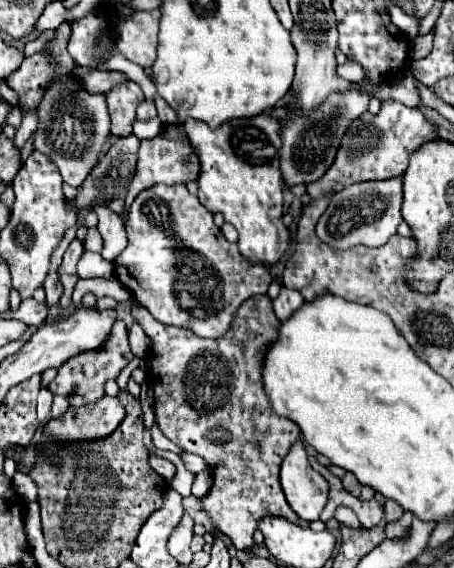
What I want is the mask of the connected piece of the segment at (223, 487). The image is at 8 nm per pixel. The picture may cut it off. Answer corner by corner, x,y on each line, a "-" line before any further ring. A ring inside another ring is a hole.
258,294
242,302
236,314
236,318
242,318
242,346
234,342
230,336
210,340
200,338
190,330
156,322
156,318
148,314
148,308
140,304
132,304
130,312
132,318
142,326
146,336
152,340
146,356
148,360
146,380
154,390
156,424
160,426
164,436
168,436
176,446
180,446
184,452
202,456
208,462
210,470
216,470
216,474
212,474
214,484
210,492
198,498
202,510
208,514
214,528
224,532
238,550
246,550
254,546
252,534
258,528
258,520
266,514
284,516
292,522
298,522
300,526
308,526
308,522
292,514
278,480
280,462
288,454
290,446
300,438
300,428
296,426
296,422
280,418
272,412
268,396
264,394
262,386
262,360
268,344
274,342
272,338
276,336
280,324
272,310
272,300
266,294

